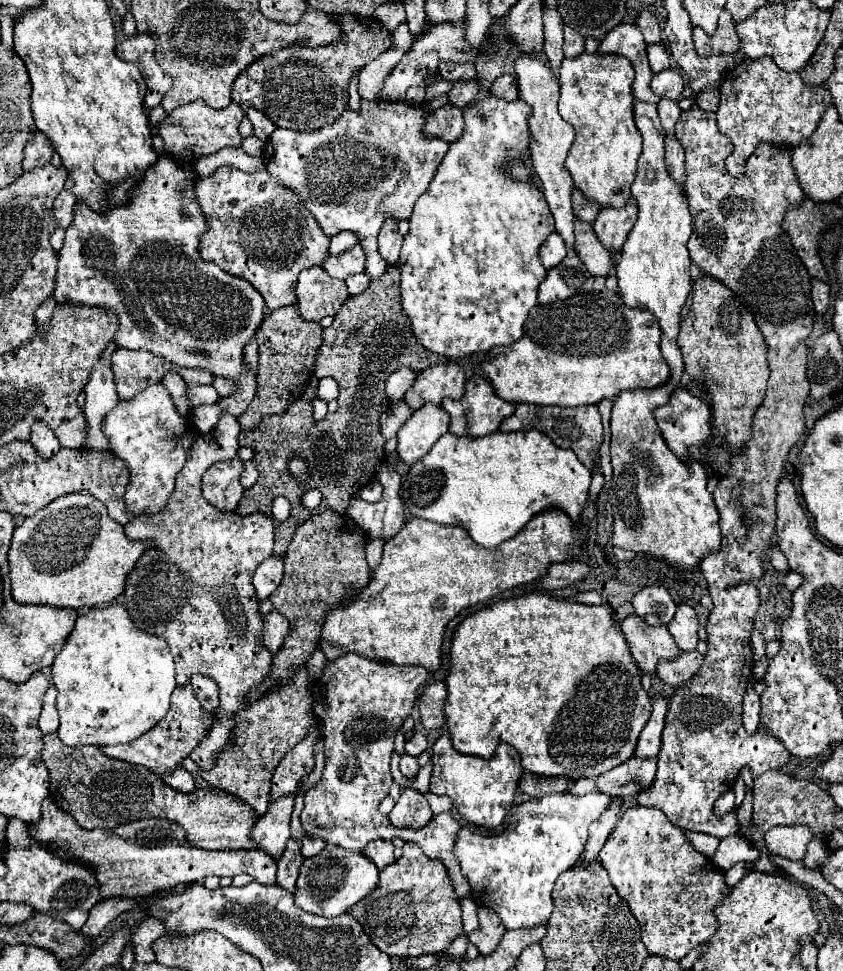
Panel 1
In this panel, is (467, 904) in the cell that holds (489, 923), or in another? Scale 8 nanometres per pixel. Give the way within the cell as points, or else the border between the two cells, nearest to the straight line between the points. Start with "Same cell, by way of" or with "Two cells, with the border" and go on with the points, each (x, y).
Two cells, with the border (469, 938), (469, 936), (472, 934), (472, 931), (475, 931), (475, 928), (477, 928), (477, 926), (479, 925), (477, 910), (479, 909), (480, 905)

